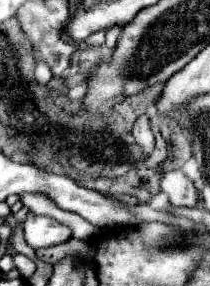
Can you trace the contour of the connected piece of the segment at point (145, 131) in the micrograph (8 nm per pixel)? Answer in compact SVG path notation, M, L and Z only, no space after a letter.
M143 114L135 120L133 134L135 134L135 140L139 142L139 146L143 146L143 150L147 150L147 154L151 154L151 150L155 146L155 138L153 138L153 132L149 128L149 116L147 114Z

